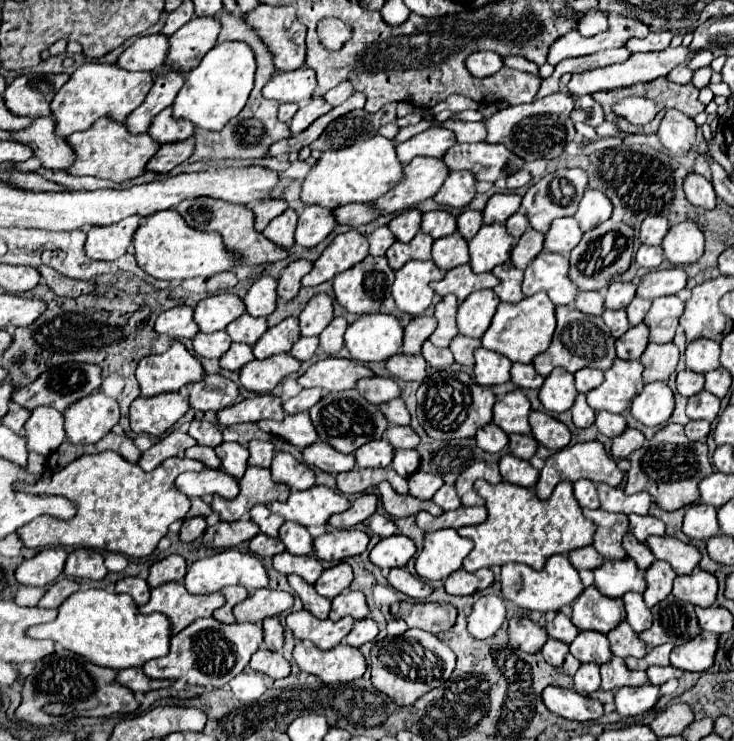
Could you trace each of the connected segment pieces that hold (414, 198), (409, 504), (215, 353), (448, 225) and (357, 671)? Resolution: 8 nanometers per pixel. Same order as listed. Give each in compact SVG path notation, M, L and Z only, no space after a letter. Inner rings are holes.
M418 157L404 167L404 175L406 179L402 183L374 201L376 209L382 213L398 213L434 197L438 187L446 181L446 175L450 175L450 169L442 163L442 159Z
M382 481L378 485L378 491L380 491L380 497L382 497L382 505L386 509L386 513L394 519L398 517L408 517L408 515L416 515L418 511L428 511L432 515L442 515L444 509L440 509L438 505L434 505L432 501L422 501L422 499L416 499L412 495L400 495L396 493L390 483Z
M216 331L216 333L198 333L194 339L192 339L192 347L196 351L196 355L200 357L206 357L206 359L220 359L228 347L230 347L232 339L226 331Z
M444 209L428 211L422 215L422 229L420 231L426 235L432 235L434 239L440 239L440 237L446 237L456 231L456 219Z
M298 641L292 657L300 671L316 675L324 683L338 683L338 681L352 681L364 675L366 661L360 649L350 645L336 645L334 649L322 651L316 649L310 641Z

